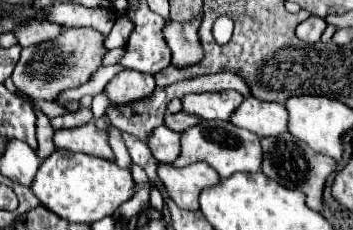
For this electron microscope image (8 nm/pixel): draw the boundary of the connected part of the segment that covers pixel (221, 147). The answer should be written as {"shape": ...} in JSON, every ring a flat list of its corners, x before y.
{"shape":[[203,121,191,129,187,129,187,133,181,135,183,141,183,153,179,155,179,159,173,163,173,167,187,167,191,163,203,161,207,165,211,165,221,179,231,177,237,171,245,171,245,173,257,173,261,169,261,161,263,161,263,149,261,149,261,141,255,133,235,127,233,123,227,121]]}

